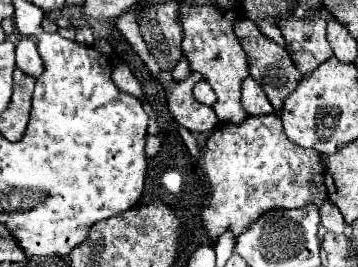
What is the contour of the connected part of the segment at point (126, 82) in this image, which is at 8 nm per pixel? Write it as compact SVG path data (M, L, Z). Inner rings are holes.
M118 63L118 65L114 67L114 71L112 71L112 79L114 79L114 83L116 83L118 89L122 89L122 91L134 95L136 99L144 101L142 87L140 87L138 79L132 75L132 71L130 71L130 67L128 67L126 63Z

